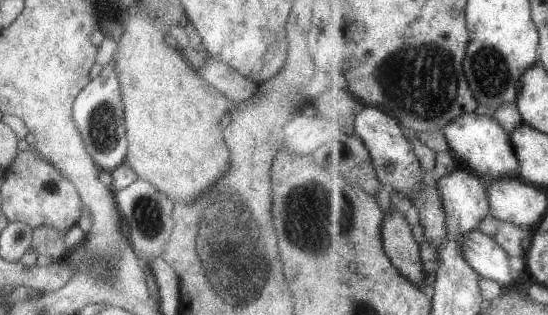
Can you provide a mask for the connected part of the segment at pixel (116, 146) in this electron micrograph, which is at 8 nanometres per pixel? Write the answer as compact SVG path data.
M115 59L105 64L98 76L91 78L83 90L73 99L71 118L83 139L85 152L98 166L100 172L109 172L125 160L127 150L126 128L119 82L115 74Z

